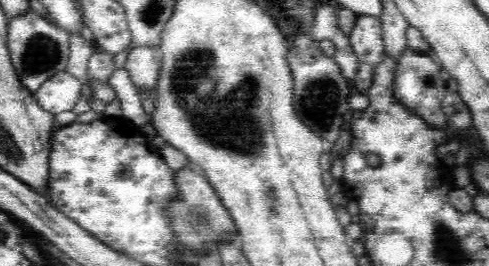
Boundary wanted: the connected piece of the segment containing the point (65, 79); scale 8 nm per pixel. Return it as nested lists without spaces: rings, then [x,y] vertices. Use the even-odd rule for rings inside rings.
[[[67,71],[54,74],[50,80],[36,90],[34,97],[44,110],[52,114],[68,112],[80,98],[82,83]]]

